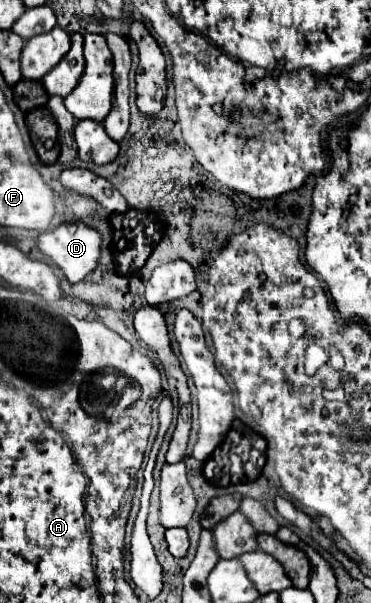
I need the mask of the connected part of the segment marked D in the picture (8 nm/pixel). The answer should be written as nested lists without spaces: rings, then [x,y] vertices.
[[[83,222],[61,224],[59,228],[41,234],[37,248],[63,270],[71,284],[75,284],[97,268],[101,234]]]

